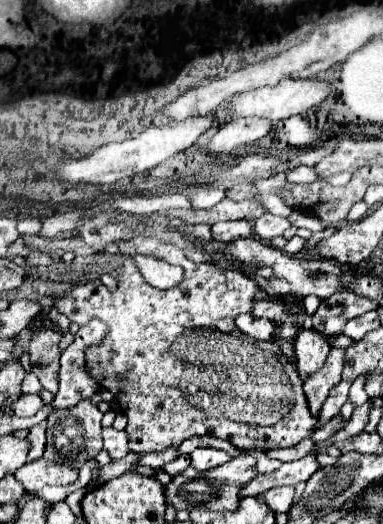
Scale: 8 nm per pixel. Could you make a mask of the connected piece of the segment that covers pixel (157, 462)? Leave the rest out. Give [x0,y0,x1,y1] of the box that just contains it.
[139,448,179,468]

